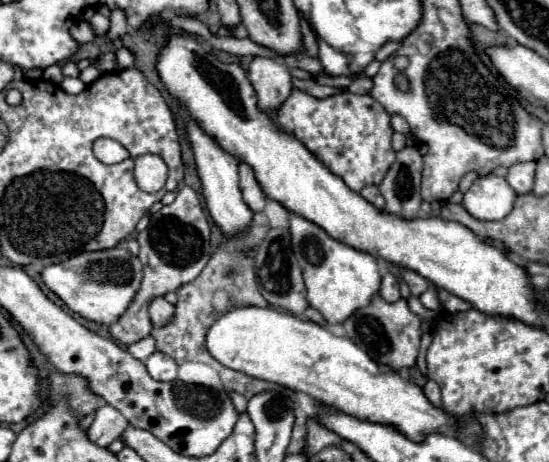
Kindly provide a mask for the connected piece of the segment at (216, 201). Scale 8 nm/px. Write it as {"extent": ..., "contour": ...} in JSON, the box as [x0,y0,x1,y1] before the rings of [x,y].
{"extent":[188,123,252,237],"contour":[[[196,123],[188,125],[188,137],[190,137],[192,149],[194,149],[196,167],[198,167],[198,175],[200,175],[200,181],[202,181],[202,191],[204,191],[204,197],[206,197],[208,213],[226,237],[236,237],[238,233],[248,229],[250,223],[252,223],[252,211],[248,209],[248,205],[244,205],[244,199],[242,199],[242,193],[240,193],[238,161],[232,155],[224,153]]]}

